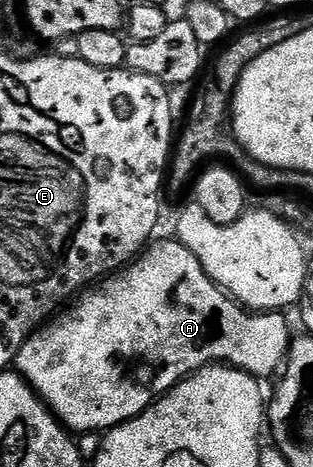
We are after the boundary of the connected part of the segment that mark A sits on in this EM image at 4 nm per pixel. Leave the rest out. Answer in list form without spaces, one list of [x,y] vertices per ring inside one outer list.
[[[170,238],[170,240],[160,241],[159,244],[153,244],[151,243],[137,259],[127,264],[125,268],[97,281],[93,286],[87,287],[65,311],[55,315],[53,319],[43,324],[38,331],[31,334],[24,342],[24,346],[18,351],[16,361],[18,375],[23,376],[33,386],[34,391],[42,397],[46,407],[57,416],[63,428],[71,433],[105,433],[107,430],[115,428],[117,424],[128,422],[139,416],[149,404],[153,404],[158,397],[177,386],[180,381],[194,372],[199,372],[202,368],[207,368],[209,364],[224,364],[231,368],[239,368],[241,372],[247,372],[249,376],[265,378],[265,376],[272,375],[274,371],[275,375],[286,363],[286,354],[290,351],[292,331],[290,332],[290,324],[285,320],[285,315],[282,312],[252,312],[243,308],[237,300],[227,296],[212,278],[208,278],[204,266],[200,266],[200,262],[194,257],[192,250],[185,248],[177,238]]]

